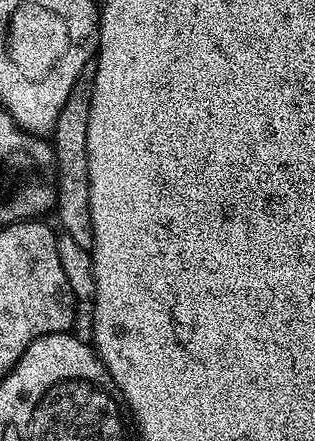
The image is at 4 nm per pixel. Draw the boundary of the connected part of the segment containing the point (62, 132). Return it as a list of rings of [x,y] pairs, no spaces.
[[[95,63],[88,64],[82,70],[62,114],[58,114],[56,129],[50,137],[50,143],[56,150],[56,207],[54,216],[60,219],[63,234],[74,238],[82,250],[91,252],[94,246],[94,222],[90,212],[91,176],[88,157],[88,135],[90,134],[90,106],[96,77]]]

